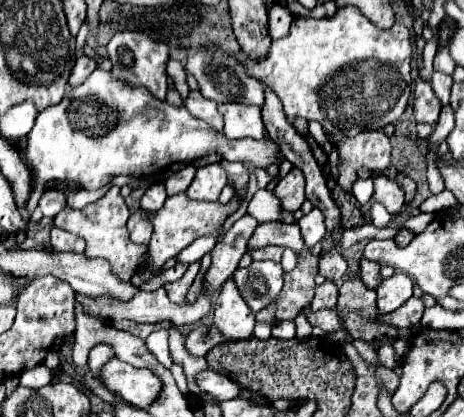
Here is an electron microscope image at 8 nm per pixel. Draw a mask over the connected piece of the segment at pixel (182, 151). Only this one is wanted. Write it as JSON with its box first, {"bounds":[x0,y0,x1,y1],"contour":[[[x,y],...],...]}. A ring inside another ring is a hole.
{"bounds":[25,68,283,242],"contour":[[[95,68],[85,84],[71,88],[59,104],[39,112],[35,126],[29,132],[29,144],[25,150],[27,160],[37,172],[35,190],[27,202],[30,216],[43,194],[43,184],[49,180],[81,182],[81,186],[87,190],[97,190],[115,176],[149,176],[173,162],[221,154],[229,162],[249,162],[251,171],[247,196],[235,214],[230,215],[223,224],[223,234],[217,240],[219,242],[233,223],[246,214],[250,199],[259,189],[253,170],[269,168],[273,164],[279,166],[283,162],[281,148],[271,138],[227,140],[223,134],[213,132],[205,122],[193,118],[185,106],[171,106],[165,100],[157,100],[141,86],[133,86],[131,114],[131,94],[129,88],[121,84],[127,82],[115,78],[107,70]],[[99,100],[105,104],[105,112],[99,110]]]}

